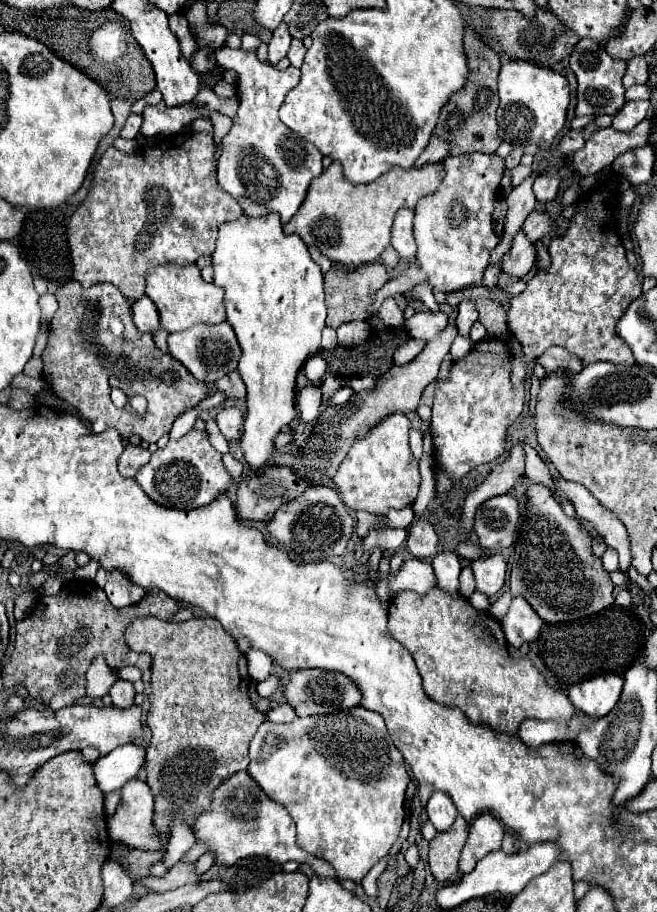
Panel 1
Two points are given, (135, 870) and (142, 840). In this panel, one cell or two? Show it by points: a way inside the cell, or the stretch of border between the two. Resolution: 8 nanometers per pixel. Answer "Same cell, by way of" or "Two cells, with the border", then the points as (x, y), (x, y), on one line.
Two cells, with the border (125, 849), (137, 850), (142, 852), (151, 852), (154, 854), (156, 854), (156, 852), (163, 850)

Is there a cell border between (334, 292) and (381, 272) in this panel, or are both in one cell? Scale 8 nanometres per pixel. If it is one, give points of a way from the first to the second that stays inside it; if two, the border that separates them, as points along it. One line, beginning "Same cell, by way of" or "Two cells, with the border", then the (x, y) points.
Same cell, by way of (357, 279)

